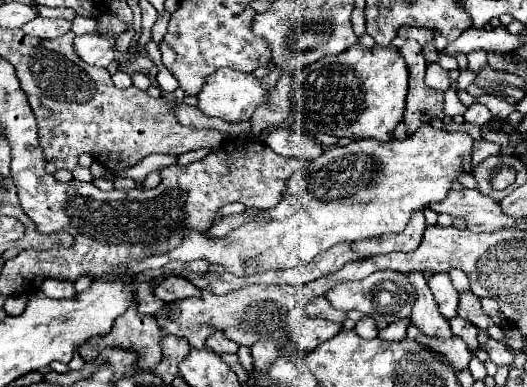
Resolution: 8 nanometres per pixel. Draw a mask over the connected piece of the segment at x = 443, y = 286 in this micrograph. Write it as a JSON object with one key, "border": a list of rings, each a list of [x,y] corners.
{"border":[[[435,273],[433,277],[429,277],[429,287],[431,287],[431,293],[437,301],[437,307],[439,311],[451,319],[451,317],[457,317],[457,303],[459,303],[459,291],[453,287],[451,283],[451,277],[445,275],[445,273]]]}

